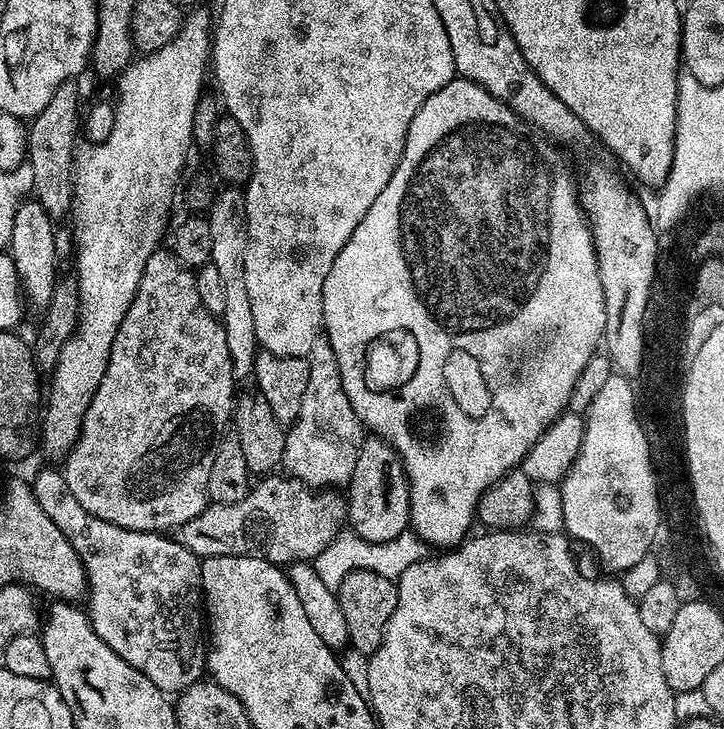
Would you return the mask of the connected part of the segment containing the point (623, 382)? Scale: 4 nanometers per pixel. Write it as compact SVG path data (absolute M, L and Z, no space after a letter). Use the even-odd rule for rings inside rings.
M623 374L606 378L601 392L595 396L594 402L590 402L584 416L584 437L578 458L558 485L564 515L563 531L573 541L581 540L589 544L612 574L623 574L634 566L634 562L640 562L653 551L654 532L662 521L660 492L652 487L652 475L646 474L645 439L640 420L636 417L636 396L632 393L632 383Z

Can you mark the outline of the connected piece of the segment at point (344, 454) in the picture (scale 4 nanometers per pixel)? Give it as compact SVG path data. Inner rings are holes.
M322 334L316 339L306 359L310 364L310 382L306 382L306 394L302 394L302 410L298 410L298 418L286 432L282 468L293 480L301 480L310 488L336 490L348 485L354 474L354 466L358 462L366 429L360 423L358 414L354 414L350 398L346 398L346 390L342 390L342 378L338 374L338 358L334 358L334 350L330 350L327 336Z

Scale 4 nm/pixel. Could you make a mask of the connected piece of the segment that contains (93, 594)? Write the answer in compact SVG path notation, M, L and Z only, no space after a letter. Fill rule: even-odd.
M56 466L48 467L52 468L44 468L36 477L31 477L32 493L34 498L38 498L38 506L42 506L50 522L62 530L82 562L88 579L86 611L94 634L98 634L98 638L102 638L102 642L106 642L118 658L130 662L134 670L146 674L160 692L185 692L191 684L197 684L206 672L206 613L204 589L200 586L201 557L186 550L186 546L179 544L171 535L126 530L122 526L102 522L102 518L94 518L94 514L82 510L82 506L78 506L78 498L70 494L63 471Z

